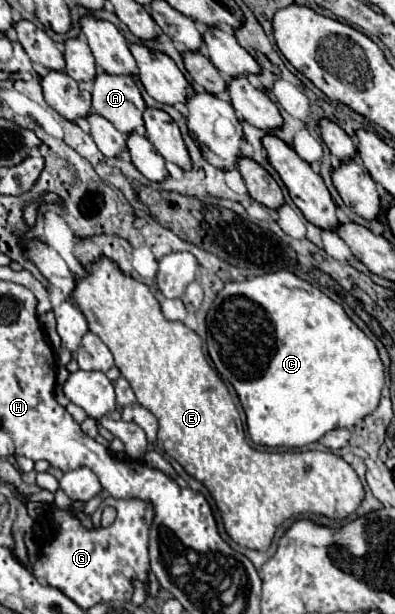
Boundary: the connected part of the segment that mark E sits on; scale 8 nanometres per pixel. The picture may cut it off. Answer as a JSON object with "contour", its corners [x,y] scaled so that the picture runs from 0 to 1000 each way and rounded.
{"contour":[[[258,419],[223,441],[223,454],[203,454],[182,477],[187,493],[213,510],[223,536],[243,542],[289,578],[289,591],[309,614],[324,617],[349,656],[400,679],[400,731],[446,748],[481,777],[516,787],[562,839],[567,862],[592,884],[623,894],[673,897],[689,888],[704,858],[754,839],[800,836],[830,839],[846,849],[871,849],[906,832],[922,816],[922,793],[901,767],[861,741],[846,741],[841,735],[673,738],[638,731],[572,627],[516,581],[511,552],[466,526],[420,523],[390,477],[365,461],[314,448],[278,422]]]}

